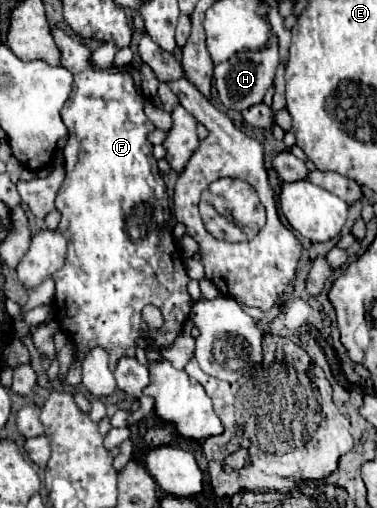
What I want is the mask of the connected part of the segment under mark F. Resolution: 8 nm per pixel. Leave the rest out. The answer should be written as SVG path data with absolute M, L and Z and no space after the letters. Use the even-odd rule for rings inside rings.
M54 28L52 34L62 54L60 66L74 76L70 98L62 108L62 120L68 128L64 146L66 178L56 194L56 210L62 214L58 232L68 240L68 256L66 266L52 276L56 284L54 318L62 332L74 342L80 362L92 348L102 346L110 356L110 370L114 370L122 356L134 356L140 336L152 338L160 348L168 348L174 342L194 304L186 290L190 278L172 240L168 196L162 190L160 176L152 174L152 144L146 136L154 130L154 124L144 114L144 102L134 88L132 76L126 66L112 66L108 70L94 68L90 62L90 48L84 42L76 36L68 36L60 28ZM146 304L154 304L162 310L164 326L160 330L150 330L140 318Z

